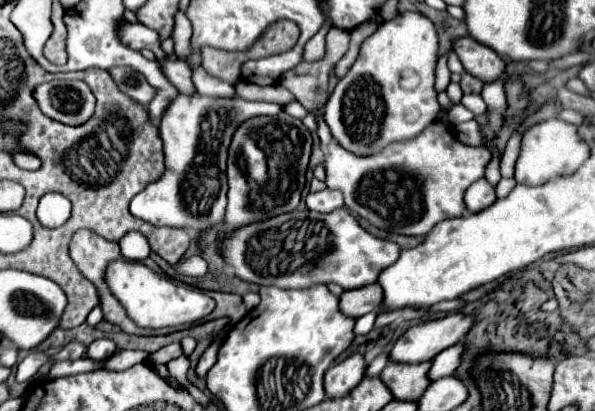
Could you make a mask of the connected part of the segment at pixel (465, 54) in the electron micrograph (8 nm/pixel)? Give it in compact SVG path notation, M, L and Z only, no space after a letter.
M457 37L453 41L453 51L461 59L465 71L485 83L499 79L505 71L503 59L493 49L477 43L473 37Z

